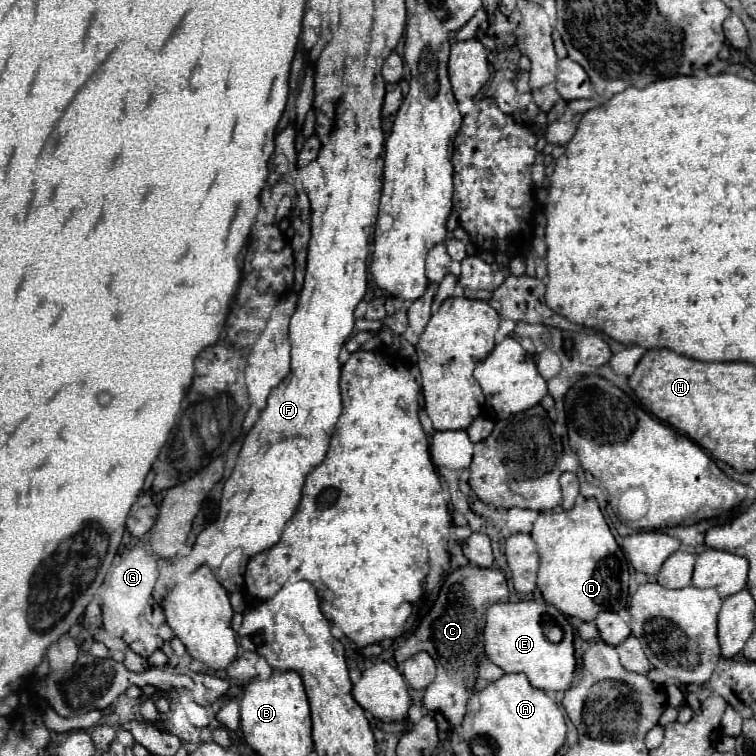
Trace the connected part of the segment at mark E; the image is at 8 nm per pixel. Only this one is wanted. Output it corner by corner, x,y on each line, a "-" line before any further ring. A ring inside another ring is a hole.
498,601
486,611
484,627
484,649
486,657
498,665
504,673
524,673
528,683
542,691
562,691
572,681
574,671
574,651
572,651
572,627
566,623
562,613
548,603
530,601
-
548,623
562,631
560,641
550,641
546,637

